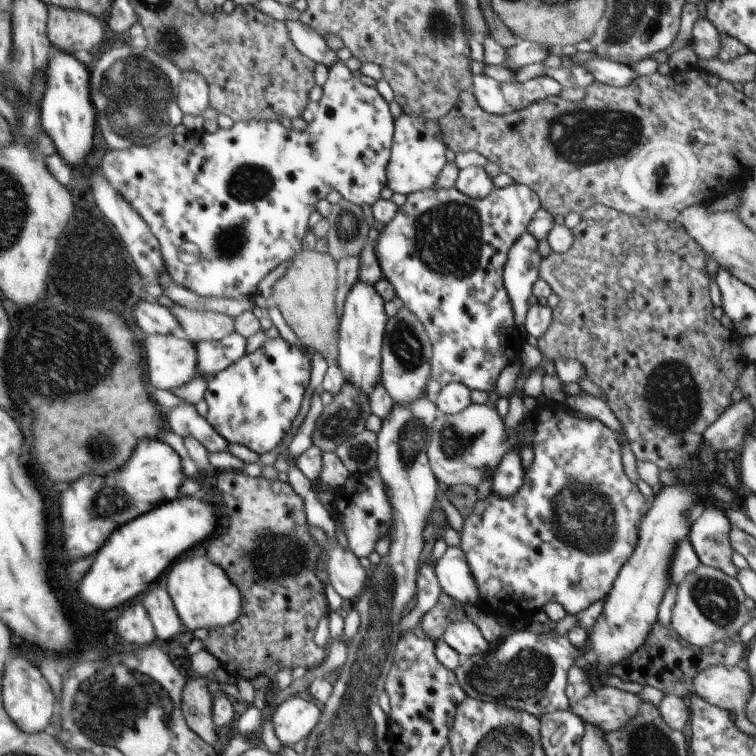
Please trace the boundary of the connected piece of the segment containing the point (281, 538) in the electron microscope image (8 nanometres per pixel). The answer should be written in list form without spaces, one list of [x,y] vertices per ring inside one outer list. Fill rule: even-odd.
[[[233,470],[216,472],[216,484],[222,492],[220,532],[208,542],[206,557],[228,574],[232,584],[240,590],[242,612],[236,622],[209,630],[203,646],[221,663],[228,675],[236,680],[254,680],[261,674],[272,678],[282,668],[319,667],[326,658],[325,648],[314,643],[314,632],[322,616],[329,613],[325,584],[316,575],[321,567],[321,548],[310,535],[304,500],[289,483],[250,477]]]

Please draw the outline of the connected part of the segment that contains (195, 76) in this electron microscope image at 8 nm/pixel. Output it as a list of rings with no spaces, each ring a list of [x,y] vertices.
[[[181,72],[176,102],[184,115],[200,116],[210,104],[209,84],[206,84],[206,80],[198,72]]]

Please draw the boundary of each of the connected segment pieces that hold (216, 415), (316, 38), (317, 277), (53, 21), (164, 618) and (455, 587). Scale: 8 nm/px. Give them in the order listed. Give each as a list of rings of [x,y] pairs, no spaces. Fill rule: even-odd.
[[[282,336],[269,338],[253,353],[247,352],[209,380],[204,394],[208,405],[205,419],[228,442],[266,454],[292,428],[310,382],[311,368],[310,356],[300,344],[292,344]]]
[[[286,20],[284,24],[288,27],[290,40],[294,46],[304,56],[314,60],[316,65],[324,64],[329,68],[334,62],[339,61],[336,52],[328,47],[326,39],[316,30],[300,22],[300,20]]]
[[[302,247],[292,258],[286,274],[272,286],[270,302],[278,307],[286,324],[309,351],[319,352],[328,363],[338,364],[337,260],[330,254]]]
[[[48,5],[48,38],[60,52],[84,52],[89,56],[90,50],[102,42],[104,28],[100,20],[88,12]]]
[[[152,586],[148,592],[144,593],[140,602],[151,614],[157,638],[166,641],[175,640],[176,634],[184,630],[167,586]]]
[[[449,546],[444,556],[438,558],[435,573],[445,594],[463,605],[476,605],[478,584],[474,582],[472,570],[461,548]]]

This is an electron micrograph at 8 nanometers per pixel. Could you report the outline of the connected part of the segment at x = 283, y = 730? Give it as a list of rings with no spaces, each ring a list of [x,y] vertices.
[[[294,695],[276,707],[271,721],[281,744],[293,746],[311,734],[322,716],[314,702]]]

